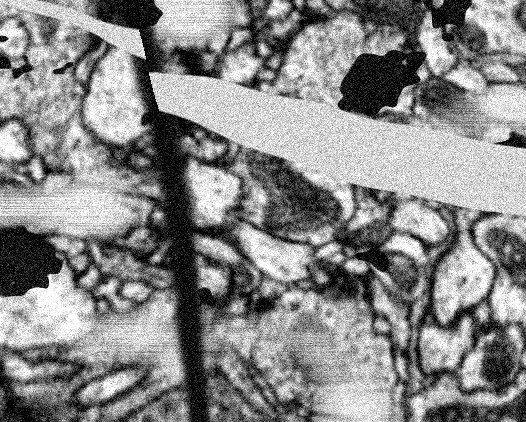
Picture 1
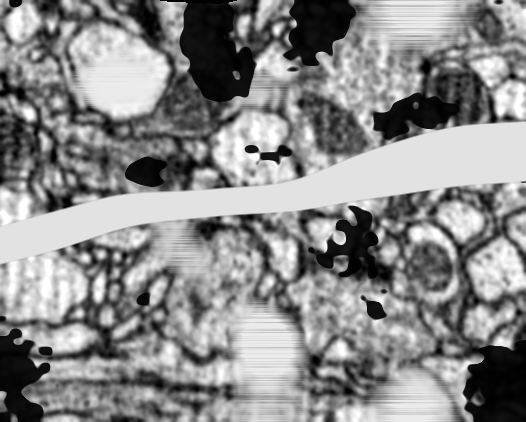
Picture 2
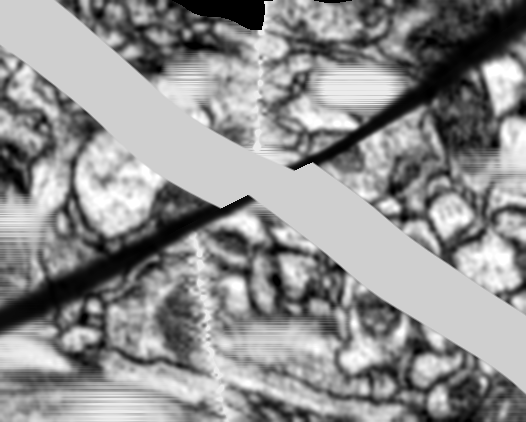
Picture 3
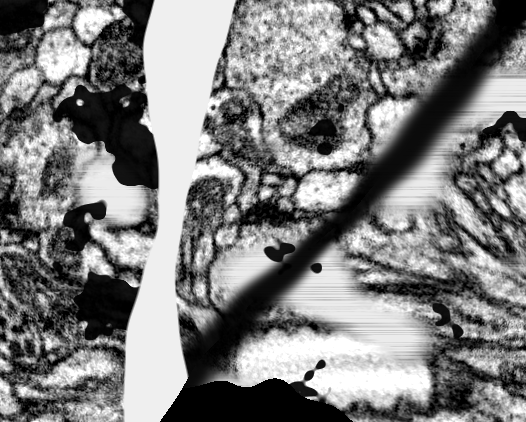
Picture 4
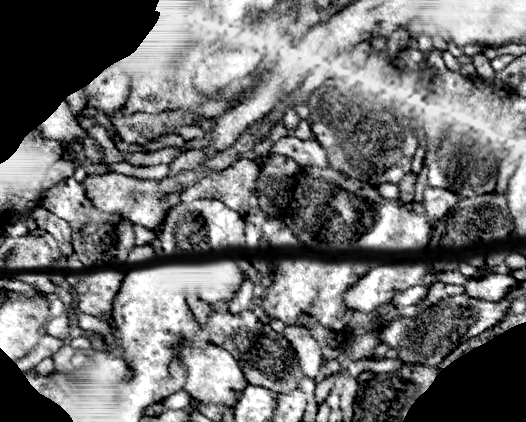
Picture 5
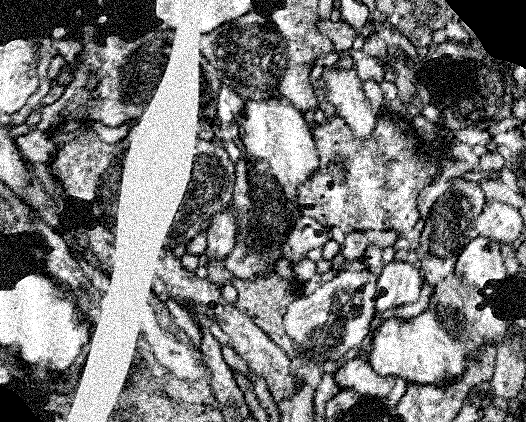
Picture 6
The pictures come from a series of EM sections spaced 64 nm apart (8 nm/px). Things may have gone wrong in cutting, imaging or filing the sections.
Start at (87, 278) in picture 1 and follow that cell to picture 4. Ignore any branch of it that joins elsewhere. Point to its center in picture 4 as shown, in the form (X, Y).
(508, 163)

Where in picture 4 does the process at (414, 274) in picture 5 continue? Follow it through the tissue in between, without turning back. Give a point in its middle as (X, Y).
(383, 43)

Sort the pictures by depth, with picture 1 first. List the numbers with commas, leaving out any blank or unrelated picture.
1, 4, 2, 3, 6, 5

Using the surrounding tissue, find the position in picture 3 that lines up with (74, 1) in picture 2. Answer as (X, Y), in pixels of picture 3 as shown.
(113, 33)

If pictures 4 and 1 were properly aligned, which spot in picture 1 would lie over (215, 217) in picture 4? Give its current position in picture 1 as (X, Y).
(390, 298)

